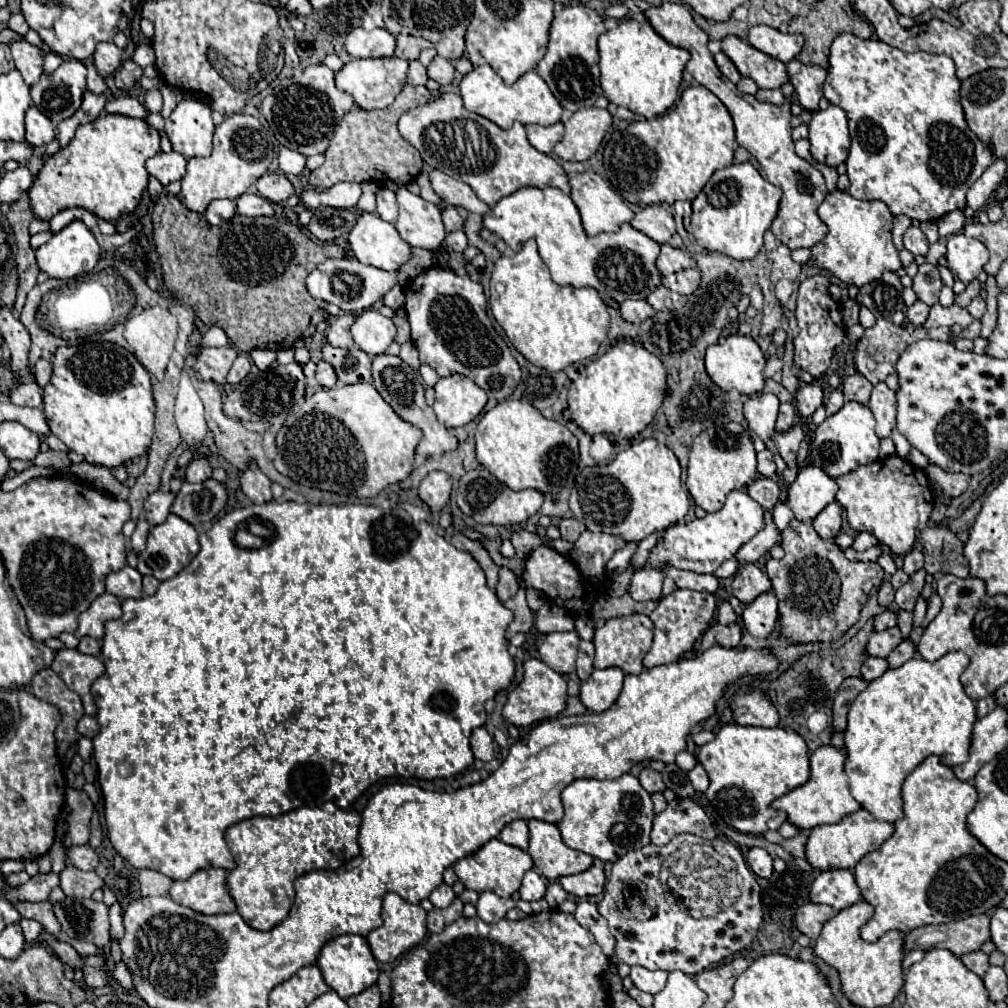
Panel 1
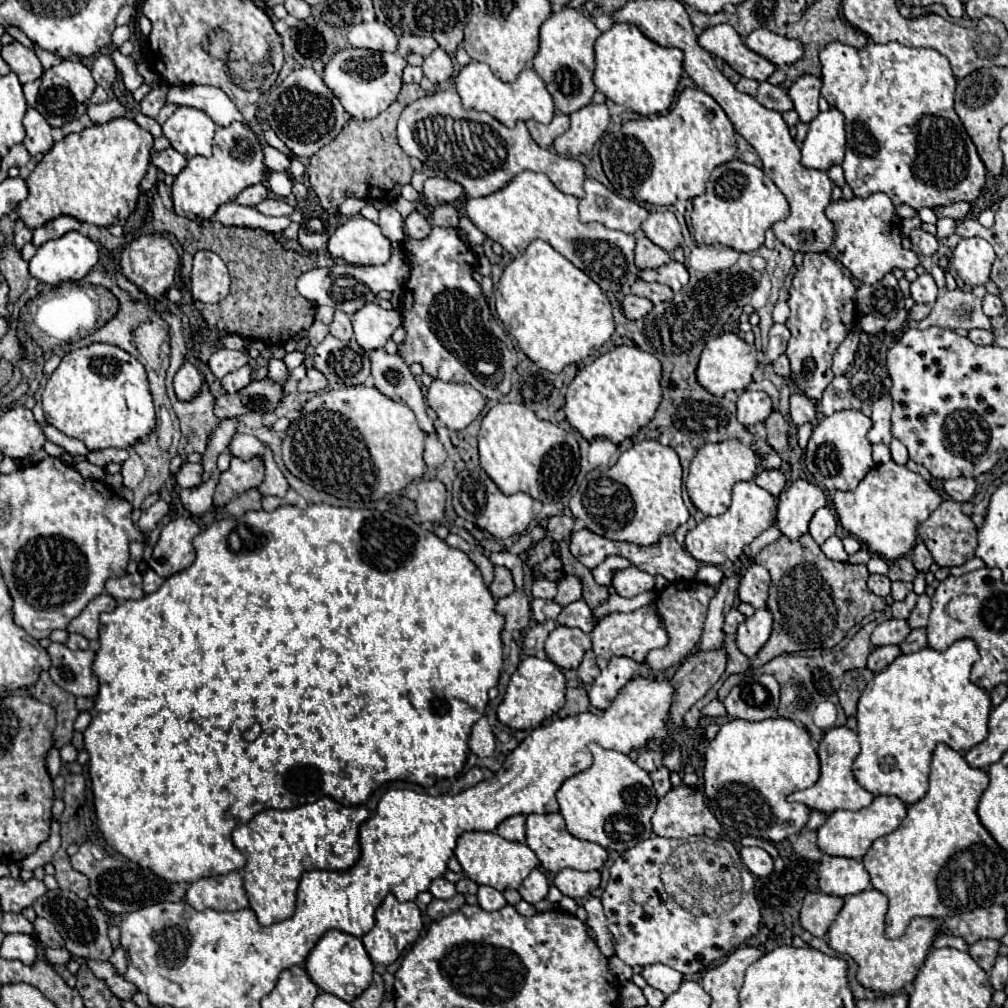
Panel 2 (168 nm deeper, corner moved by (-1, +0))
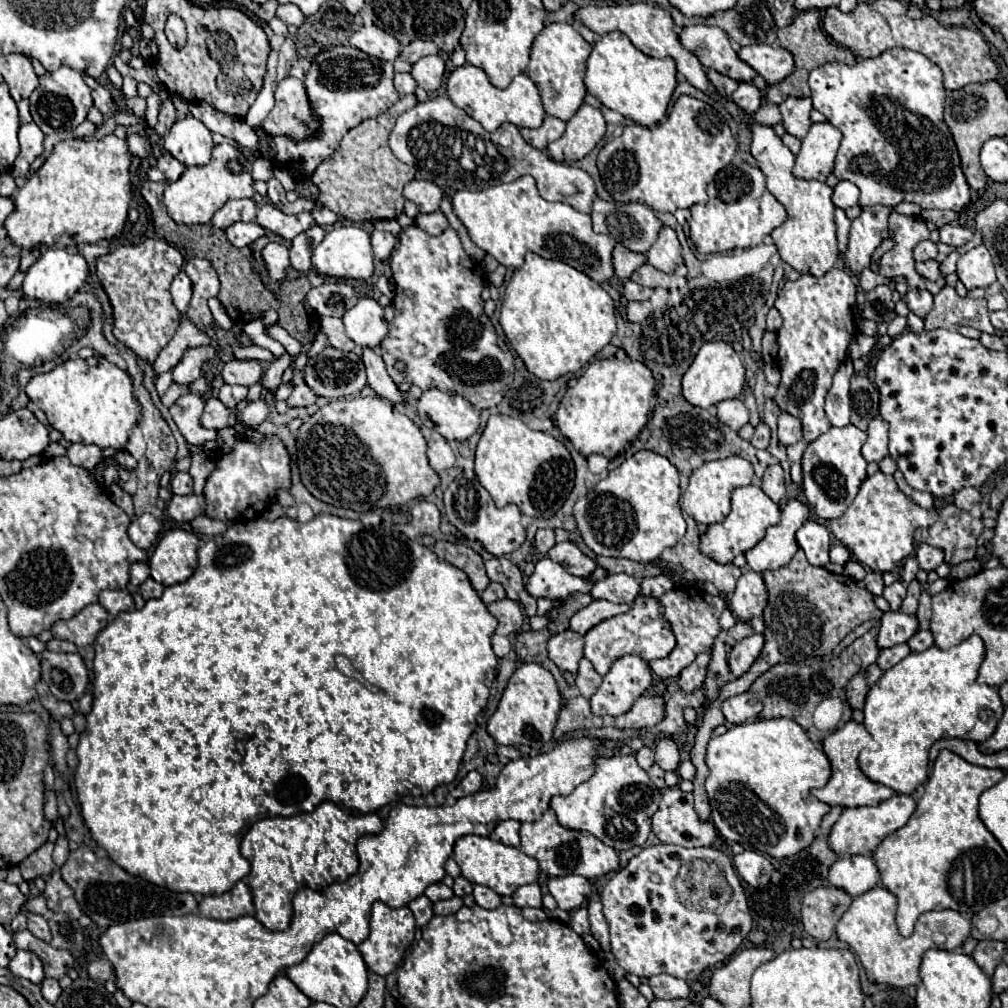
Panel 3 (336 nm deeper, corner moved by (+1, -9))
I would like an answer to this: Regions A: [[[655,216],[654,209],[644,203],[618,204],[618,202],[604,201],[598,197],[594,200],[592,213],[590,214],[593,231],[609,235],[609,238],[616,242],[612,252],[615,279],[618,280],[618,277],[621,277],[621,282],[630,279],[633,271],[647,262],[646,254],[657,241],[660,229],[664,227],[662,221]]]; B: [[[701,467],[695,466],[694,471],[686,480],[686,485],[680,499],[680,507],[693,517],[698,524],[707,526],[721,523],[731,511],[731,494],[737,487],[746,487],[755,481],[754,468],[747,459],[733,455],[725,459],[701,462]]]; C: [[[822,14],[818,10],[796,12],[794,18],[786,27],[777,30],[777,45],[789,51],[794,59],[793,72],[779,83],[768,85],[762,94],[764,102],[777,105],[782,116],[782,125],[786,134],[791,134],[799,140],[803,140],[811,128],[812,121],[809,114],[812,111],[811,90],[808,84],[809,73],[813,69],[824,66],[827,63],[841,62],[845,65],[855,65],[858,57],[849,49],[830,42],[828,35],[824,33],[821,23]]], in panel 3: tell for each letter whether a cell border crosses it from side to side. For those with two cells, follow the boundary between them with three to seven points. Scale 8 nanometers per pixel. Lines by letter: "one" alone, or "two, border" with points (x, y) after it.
A: two, border (616, 243), (619, 242), (634, 252), (645, 255)
B: one
C: two, border (809, 97), (787, 96), (777, 105)

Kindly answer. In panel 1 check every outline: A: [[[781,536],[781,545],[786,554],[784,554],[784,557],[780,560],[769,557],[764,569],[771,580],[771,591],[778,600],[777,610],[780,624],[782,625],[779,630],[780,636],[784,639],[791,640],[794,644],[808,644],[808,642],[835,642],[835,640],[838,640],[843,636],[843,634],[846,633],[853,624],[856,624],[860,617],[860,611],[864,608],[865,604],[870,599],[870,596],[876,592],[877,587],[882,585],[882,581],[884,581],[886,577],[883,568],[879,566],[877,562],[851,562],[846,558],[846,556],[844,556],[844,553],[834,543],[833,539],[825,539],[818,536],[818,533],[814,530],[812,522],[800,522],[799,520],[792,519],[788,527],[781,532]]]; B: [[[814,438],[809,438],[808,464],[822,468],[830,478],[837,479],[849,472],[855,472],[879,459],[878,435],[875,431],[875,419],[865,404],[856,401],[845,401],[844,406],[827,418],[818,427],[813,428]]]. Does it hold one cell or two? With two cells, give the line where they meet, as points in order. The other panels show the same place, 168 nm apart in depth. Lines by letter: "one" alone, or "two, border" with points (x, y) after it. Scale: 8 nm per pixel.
A: one
B: one

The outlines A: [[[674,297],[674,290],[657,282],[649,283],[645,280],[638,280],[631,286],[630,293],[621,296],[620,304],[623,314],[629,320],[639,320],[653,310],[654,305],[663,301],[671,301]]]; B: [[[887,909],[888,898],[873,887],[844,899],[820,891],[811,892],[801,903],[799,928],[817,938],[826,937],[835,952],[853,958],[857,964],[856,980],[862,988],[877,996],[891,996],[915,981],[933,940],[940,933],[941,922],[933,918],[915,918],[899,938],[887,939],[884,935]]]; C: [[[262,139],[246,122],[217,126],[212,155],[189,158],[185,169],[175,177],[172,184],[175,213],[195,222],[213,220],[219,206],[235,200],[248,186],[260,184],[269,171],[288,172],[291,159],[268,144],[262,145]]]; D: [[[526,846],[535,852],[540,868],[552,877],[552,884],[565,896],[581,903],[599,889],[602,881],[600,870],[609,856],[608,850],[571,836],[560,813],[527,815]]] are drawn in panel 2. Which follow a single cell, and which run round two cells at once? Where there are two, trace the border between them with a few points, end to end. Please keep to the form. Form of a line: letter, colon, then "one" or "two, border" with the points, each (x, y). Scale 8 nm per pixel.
A: two, border (630, 293), (646, 297), (654, 304)
B: two, border (844, 899), (838, 913), (828, 926), (826, 936)
C: two, border (263, 145), (264, 166), (267, 172)
D: two, border (599, 871), (597, 869), (581, 871), (567, 867), (561, 869), (552, 877)

